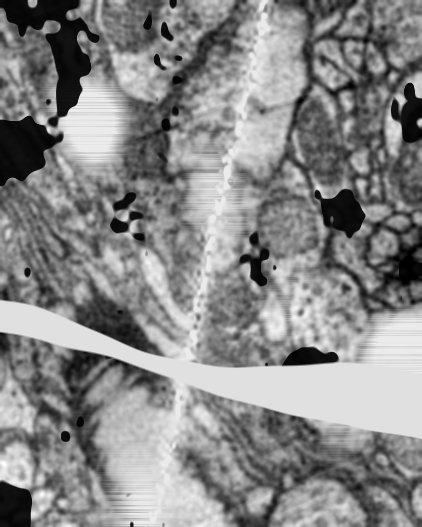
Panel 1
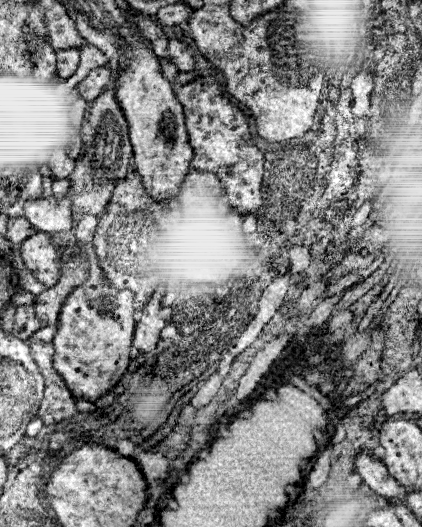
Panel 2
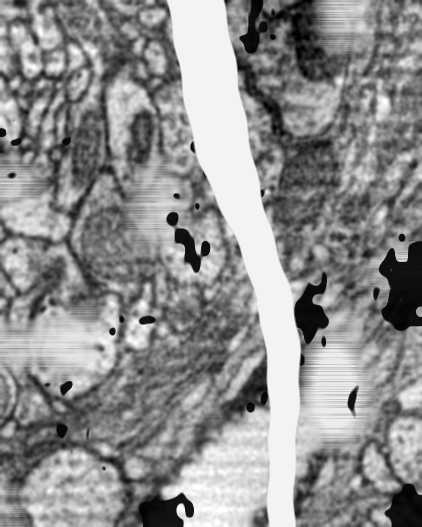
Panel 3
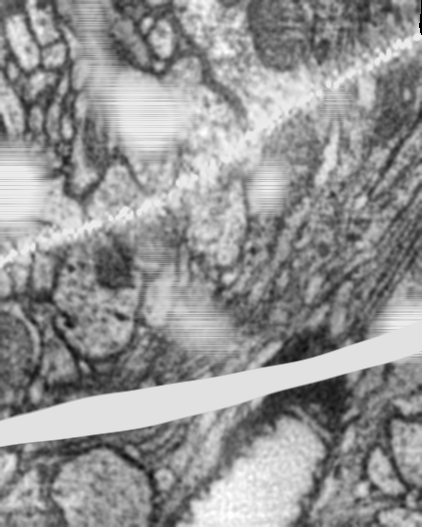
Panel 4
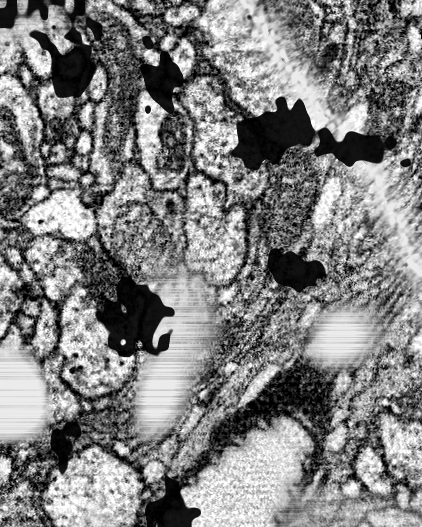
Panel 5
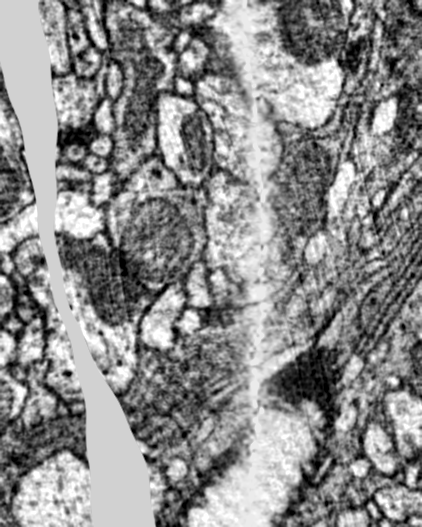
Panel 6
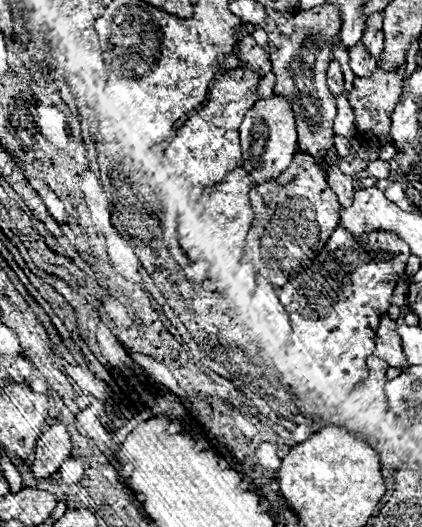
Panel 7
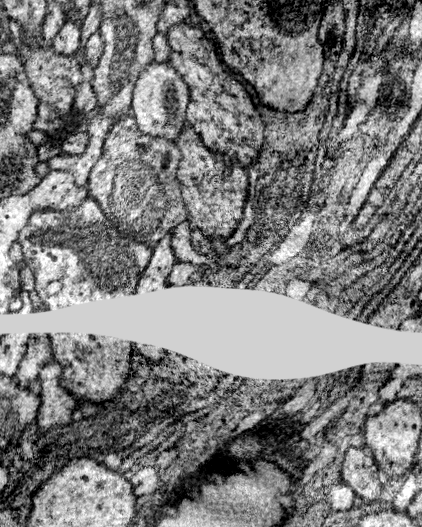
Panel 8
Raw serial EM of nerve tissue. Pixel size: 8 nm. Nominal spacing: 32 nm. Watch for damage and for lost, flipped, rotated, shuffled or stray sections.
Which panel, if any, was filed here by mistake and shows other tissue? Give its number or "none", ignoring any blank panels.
none

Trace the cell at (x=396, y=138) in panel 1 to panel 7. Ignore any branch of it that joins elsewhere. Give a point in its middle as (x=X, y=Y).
(x=419, y=184)

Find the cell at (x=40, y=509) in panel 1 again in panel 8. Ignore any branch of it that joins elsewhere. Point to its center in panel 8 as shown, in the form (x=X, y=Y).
(x=359, y=471)

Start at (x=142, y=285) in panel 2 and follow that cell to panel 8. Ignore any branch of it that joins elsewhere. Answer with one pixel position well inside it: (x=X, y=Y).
(x=134, y=176)

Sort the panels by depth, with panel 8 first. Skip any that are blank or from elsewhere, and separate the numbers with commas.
8, 7, 6, 5, 4, 3, 2, 1

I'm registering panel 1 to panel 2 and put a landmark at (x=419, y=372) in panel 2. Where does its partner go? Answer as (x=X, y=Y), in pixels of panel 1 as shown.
(x=2, y=380)

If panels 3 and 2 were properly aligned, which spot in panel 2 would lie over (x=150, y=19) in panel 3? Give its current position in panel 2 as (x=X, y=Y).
(x=171, y=15)

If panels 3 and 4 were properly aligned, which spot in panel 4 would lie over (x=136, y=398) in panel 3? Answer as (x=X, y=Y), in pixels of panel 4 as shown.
(x=152, y=373)

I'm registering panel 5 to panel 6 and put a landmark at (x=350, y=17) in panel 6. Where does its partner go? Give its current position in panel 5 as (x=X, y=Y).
(x=322, y=24)

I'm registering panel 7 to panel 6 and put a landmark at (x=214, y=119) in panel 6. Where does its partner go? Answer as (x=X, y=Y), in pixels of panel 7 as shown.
(x=236, y=119)

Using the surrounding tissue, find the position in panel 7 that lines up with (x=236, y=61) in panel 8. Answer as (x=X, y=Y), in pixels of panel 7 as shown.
(x=192, y=99)

